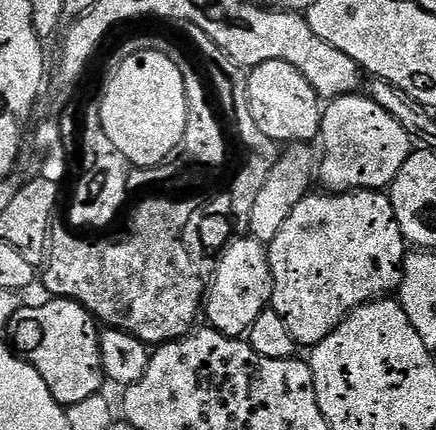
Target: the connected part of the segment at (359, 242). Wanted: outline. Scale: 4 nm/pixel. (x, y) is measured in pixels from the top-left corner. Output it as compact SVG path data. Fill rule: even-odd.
M362 190L321 195L325 196L305 196L299 206L287 214L287 222L283 222L279 234L275 234L267 246L273 275L271 306L279 318L283 318L283 326L287 326L294 342L305 350L323 342L323 338L335 331L360 304L396 293L401 287L401 271L407 255L407 241L384 191Z

